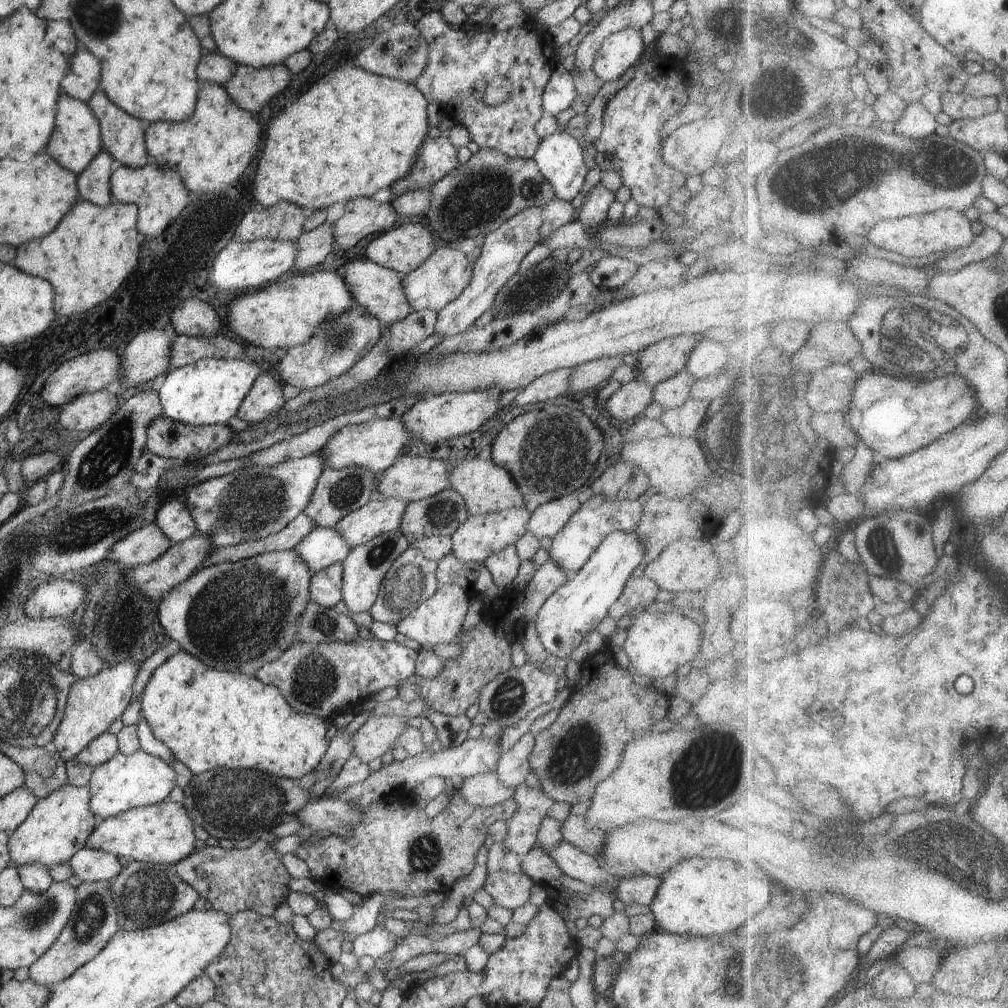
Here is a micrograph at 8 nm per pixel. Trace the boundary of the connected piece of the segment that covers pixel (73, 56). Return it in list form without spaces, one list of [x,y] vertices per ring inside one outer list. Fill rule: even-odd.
[[[77,48],[68,54],[70,72],[62,78],[60,86],[66,95],[88,102],[99,88],[100,62],[88,50]]]

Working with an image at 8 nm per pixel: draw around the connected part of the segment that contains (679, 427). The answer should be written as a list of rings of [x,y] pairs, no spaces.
[[[689,398],[682,406],[663,409],[659,421],[674,436],[695,436],[705,420],[708,405],[705,400]]]

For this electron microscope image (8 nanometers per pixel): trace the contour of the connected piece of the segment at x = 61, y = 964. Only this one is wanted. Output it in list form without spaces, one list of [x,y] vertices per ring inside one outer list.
[[[110,881],[83,882],[77,887],[76,904],[70,920],[56,937],[55,943],[29,966],[29,979],[32,982],[49,988],[61,983],[92,960],[105,944],[108,944],[111,936],[120,930],[115,902],[110,894],[110,883]]]

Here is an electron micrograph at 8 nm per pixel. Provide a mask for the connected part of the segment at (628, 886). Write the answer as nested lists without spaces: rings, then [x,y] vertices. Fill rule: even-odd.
[[[640,873],[634,878],[625,878],[618,882],[615,894],[617,899],[621,900],[626,907],[650,906],[660,883],[661,878]]]

